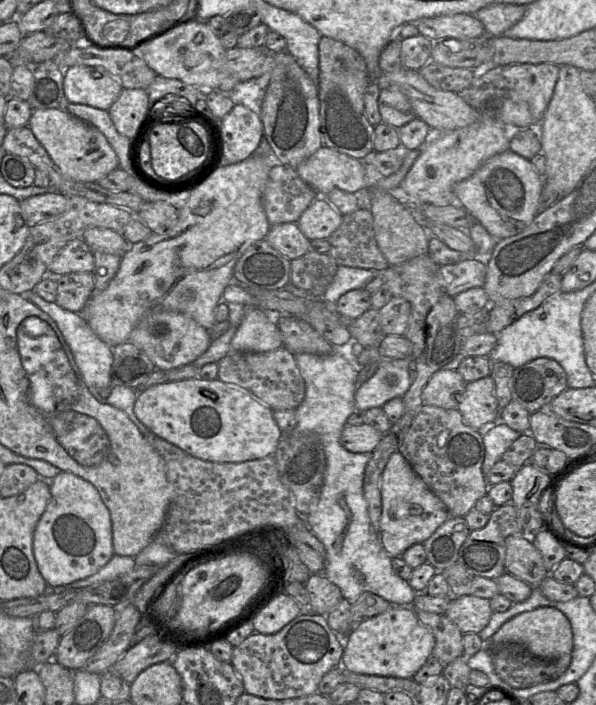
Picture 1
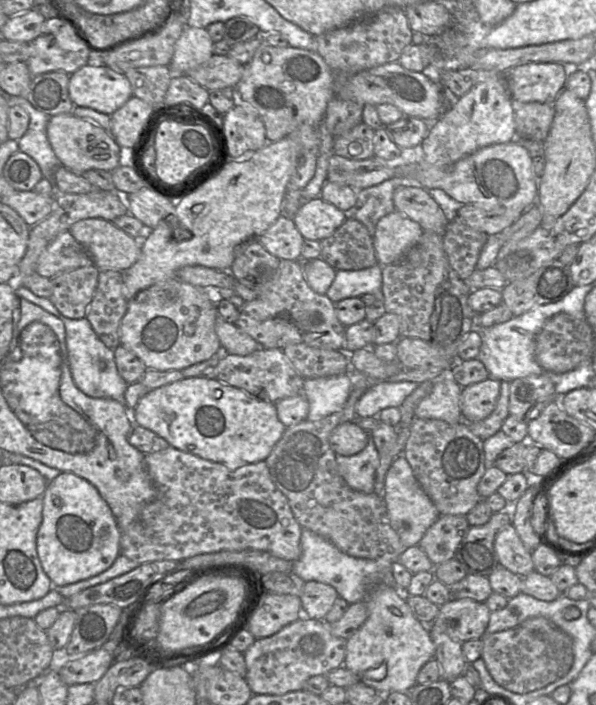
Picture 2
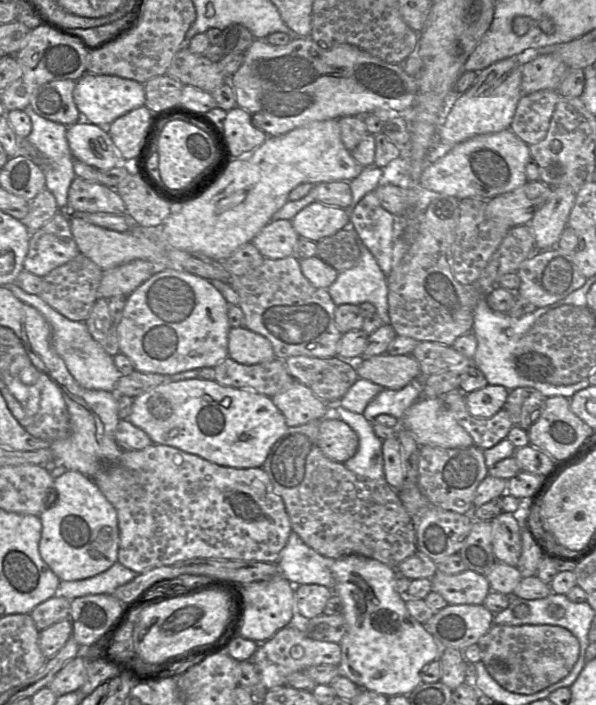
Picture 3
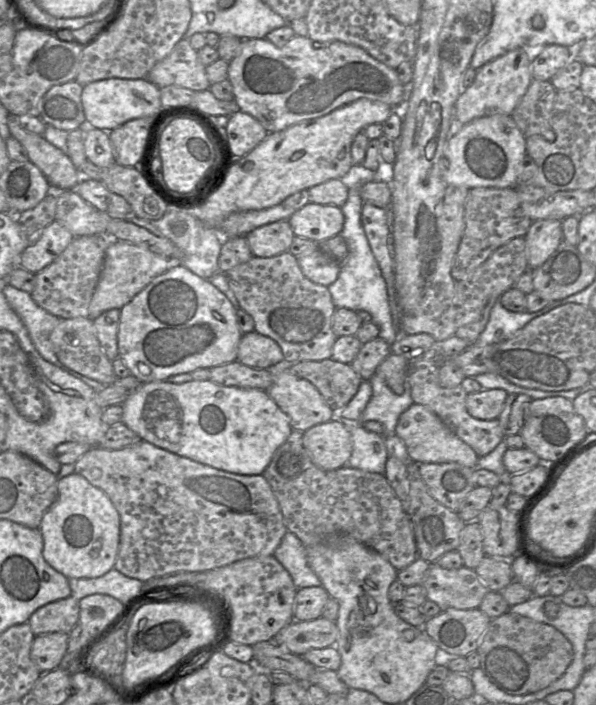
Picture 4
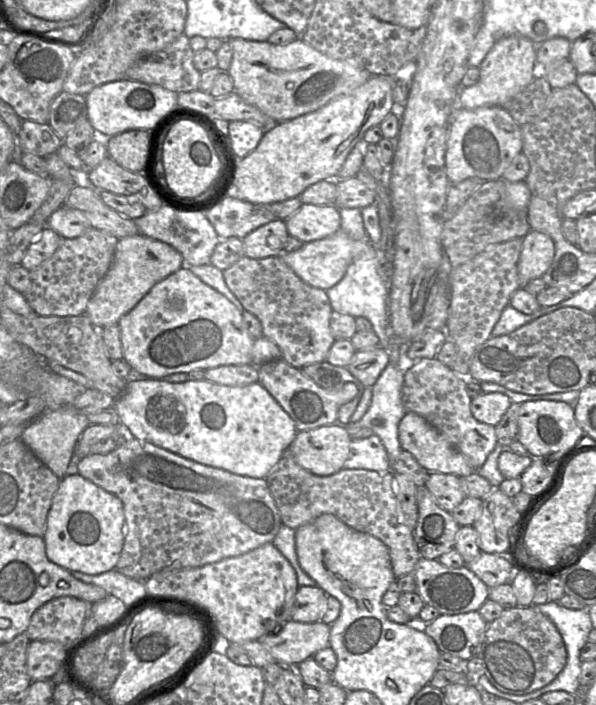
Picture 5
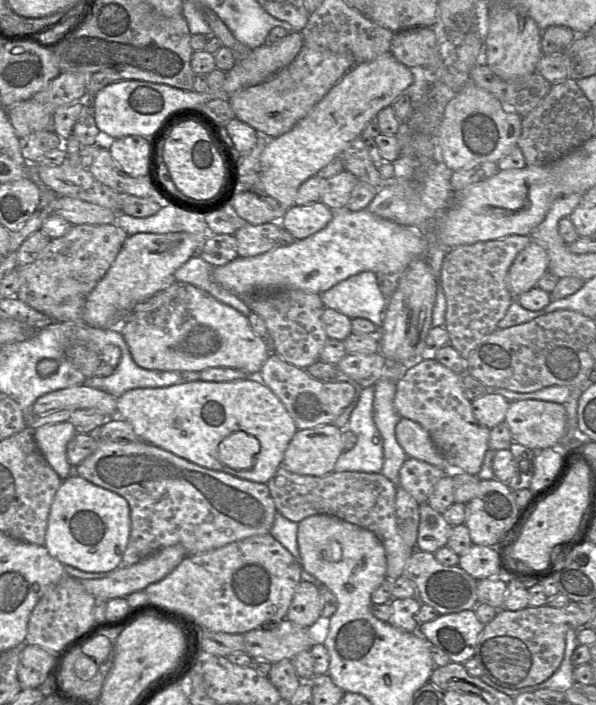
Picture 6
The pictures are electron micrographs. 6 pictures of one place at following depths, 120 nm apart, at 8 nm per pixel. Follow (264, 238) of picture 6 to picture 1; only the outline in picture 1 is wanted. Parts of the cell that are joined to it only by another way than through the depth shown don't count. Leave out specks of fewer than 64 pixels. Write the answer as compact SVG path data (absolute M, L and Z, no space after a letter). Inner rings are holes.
M292 222L271 226L264 240L289 260L299 258L311 249L311 241L297 223Z

